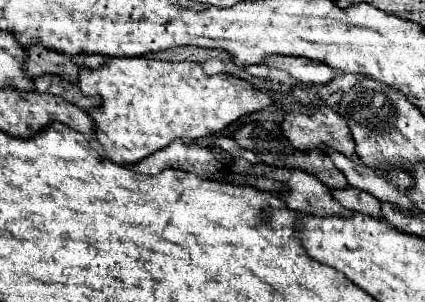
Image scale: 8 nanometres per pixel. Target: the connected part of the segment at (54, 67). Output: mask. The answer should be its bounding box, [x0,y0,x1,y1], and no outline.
[27,46,81,84]

